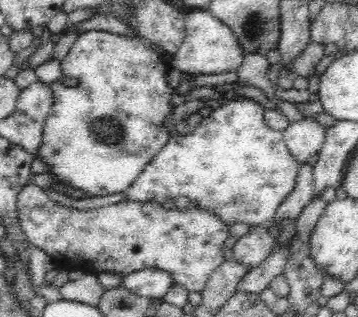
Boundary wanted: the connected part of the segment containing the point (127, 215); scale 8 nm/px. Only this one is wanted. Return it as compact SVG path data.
M32 182L27 183L18 192L16 202L18 227L25 233L29 243L44 250L50 257L77 256L85 262L97 264L100 272L117 272L123 277L133 271L143 269L161 269L171 273L173 284L178 284L188 291L201 292L207 279L223 261L223 242L227 240L230 226L221 221L219 216L189 205L180 210L177 207L165 209L159 202L139 202L125 199L116 204L100 208L78 210L65 207L51 201L45 190Z

